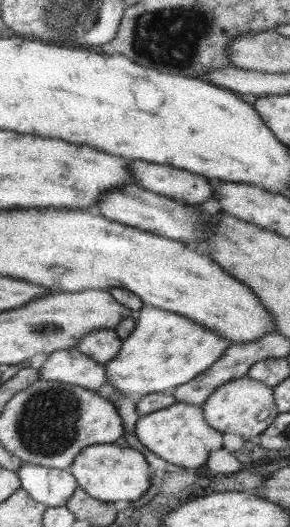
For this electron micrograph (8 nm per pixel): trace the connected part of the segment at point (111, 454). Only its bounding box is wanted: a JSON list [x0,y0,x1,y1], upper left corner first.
[67,444,150,503]

